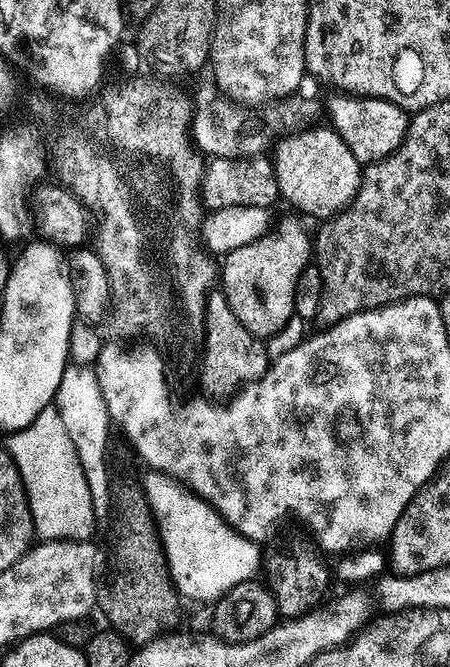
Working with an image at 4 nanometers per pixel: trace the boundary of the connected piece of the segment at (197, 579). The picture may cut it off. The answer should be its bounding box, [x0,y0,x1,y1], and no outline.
[150,502,261,601]

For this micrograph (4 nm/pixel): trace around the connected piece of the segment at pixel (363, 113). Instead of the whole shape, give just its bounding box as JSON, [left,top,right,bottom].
[326,94,410,166]

